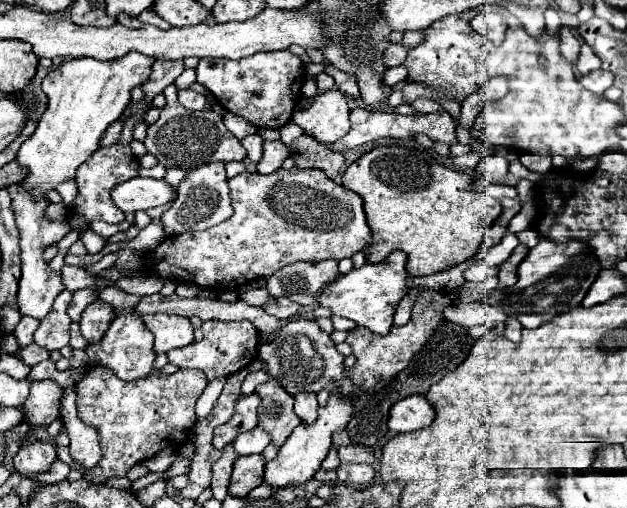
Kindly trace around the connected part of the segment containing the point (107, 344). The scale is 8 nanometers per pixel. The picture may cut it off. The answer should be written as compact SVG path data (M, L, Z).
M136 310L116 314L116 318L110 324L106 336L102 338L102 344L88 346L86 354L88 354L90 364L108 366L122 380L138 380L138 378L150 376L154 372L156 352L152 350L152 332L146 328L146 324L142 322L142 316Z

